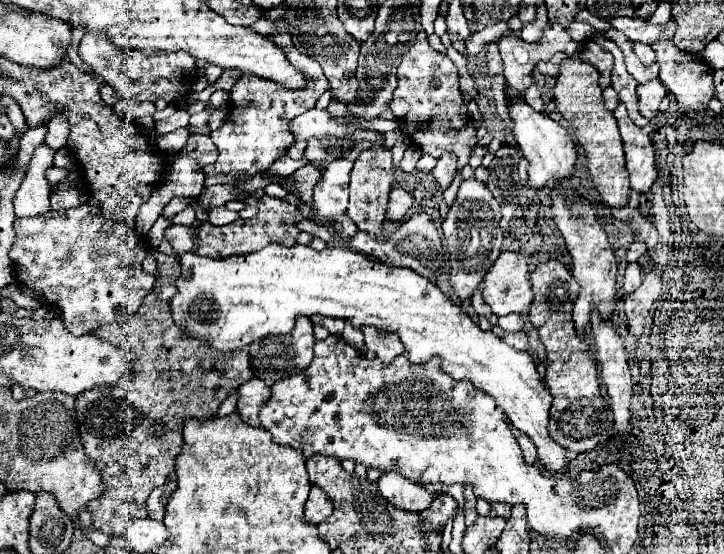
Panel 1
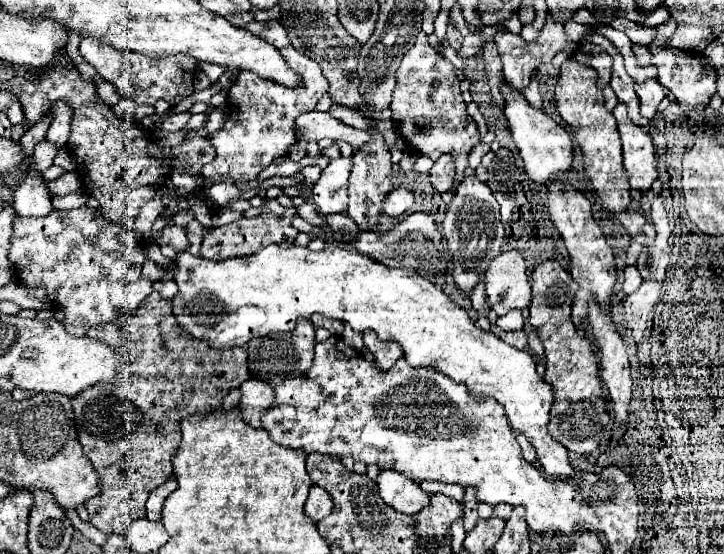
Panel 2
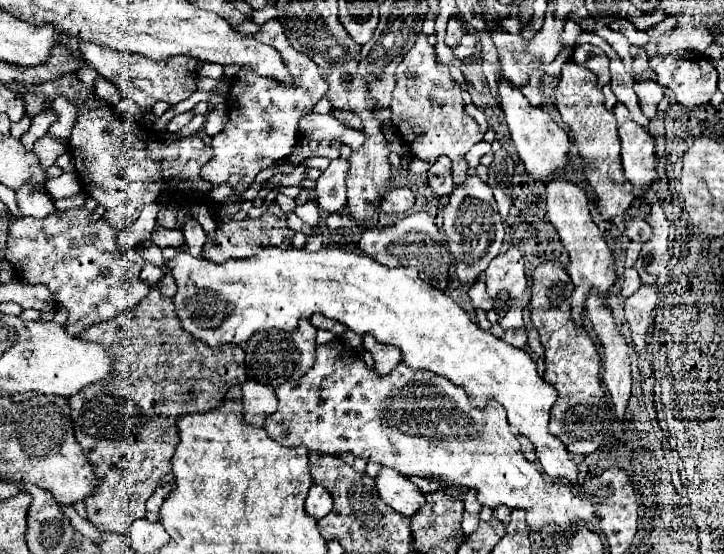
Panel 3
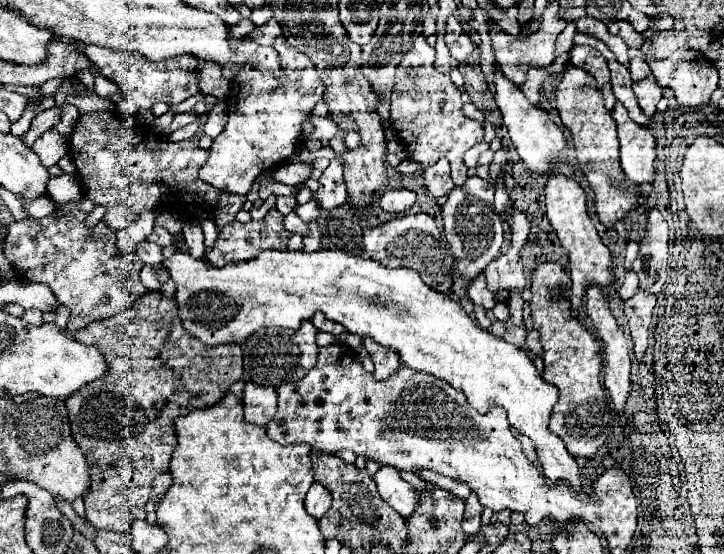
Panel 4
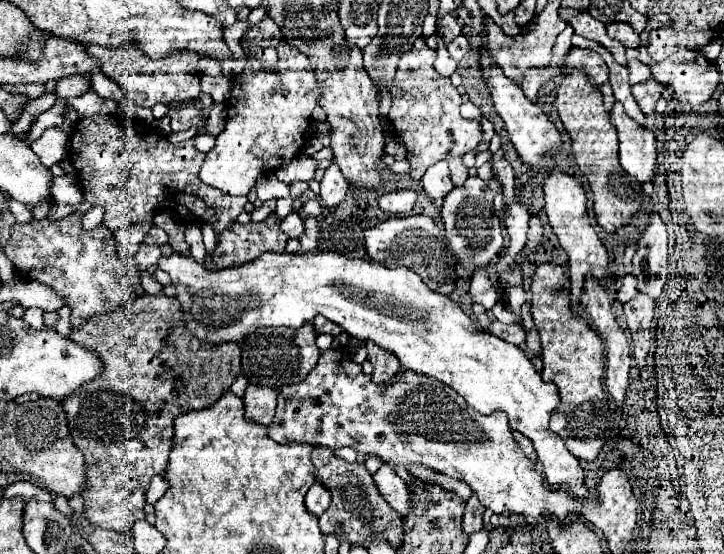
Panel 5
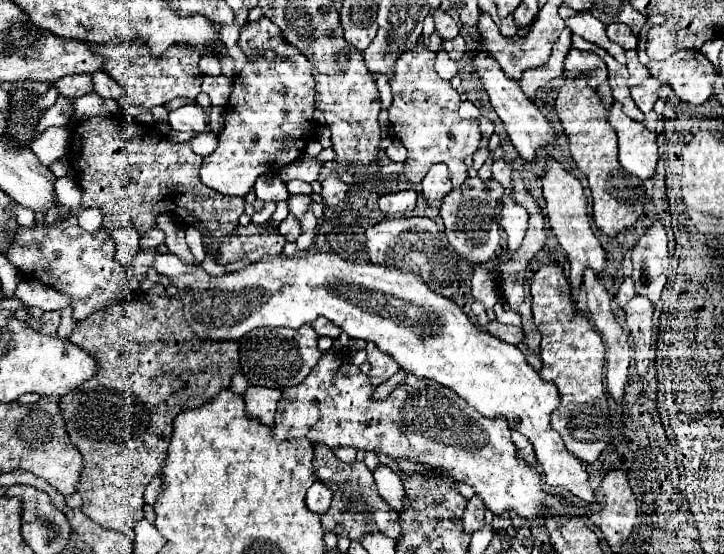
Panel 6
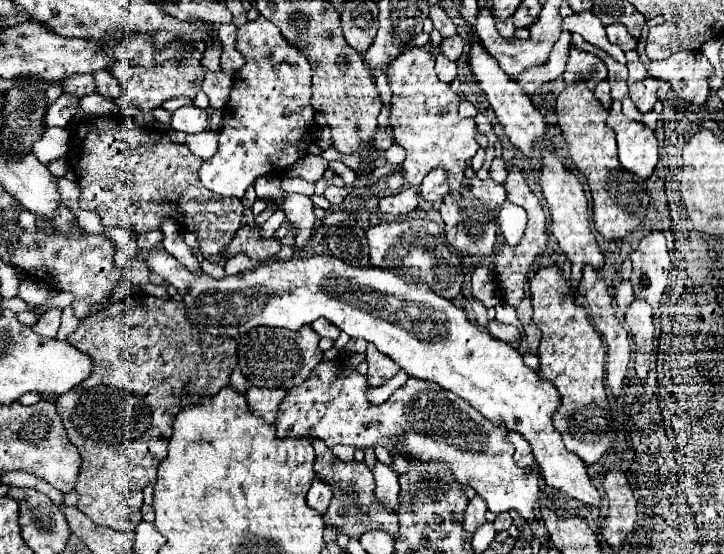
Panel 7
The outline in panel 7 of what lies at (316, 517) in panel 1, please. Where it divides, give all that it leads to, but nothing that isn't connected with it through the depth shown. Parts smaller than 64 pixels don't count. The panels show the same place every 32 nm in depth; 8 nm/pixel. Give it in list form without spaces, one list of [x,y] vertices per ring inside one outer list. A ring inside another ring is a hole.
[[[316,478],[316,480],[312,482],[312,488],[308,490],[308,506],[314,508],[314,510],[318,510],[320,514],[324,514],[324,512],[328,510],[330,500],[332,500],[332,490],[330,490],[330,486],[328,486],[324,480]]]

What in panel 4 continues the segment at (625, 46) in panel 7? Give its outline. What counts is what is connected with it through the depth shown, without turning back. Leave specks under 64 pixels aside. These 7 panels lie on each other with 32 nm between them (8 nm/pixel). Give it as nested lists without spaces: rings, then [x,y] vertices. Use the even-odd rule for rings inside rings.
[[[624,20],[612,22],[612,24],[608,26],[608,32],[620,36],[628,46],[634,46],[634,48],[640,48],[640,46],[646,42],[646,38],[644,38],[640,32],[636,32],[636,30],[632,28],[632,24],[628,24],[628,22],[624,22]]]

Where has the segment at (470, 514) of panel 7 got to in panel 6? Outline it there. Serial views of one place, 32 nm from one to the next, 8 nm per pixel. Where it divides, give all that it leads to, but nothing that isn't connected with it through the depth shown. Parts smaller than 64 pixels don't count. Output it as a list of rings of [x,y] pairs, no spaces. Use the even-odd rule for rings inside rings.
[[[476,496],[470,498],[468,500],[468,506],[464,510],[464,518],[462,518],[464,532],[472,534],[472,532],[480,530],[484,526],[484,512],[486,512],[484,502],[480,502],[480,498],[476,498]]]

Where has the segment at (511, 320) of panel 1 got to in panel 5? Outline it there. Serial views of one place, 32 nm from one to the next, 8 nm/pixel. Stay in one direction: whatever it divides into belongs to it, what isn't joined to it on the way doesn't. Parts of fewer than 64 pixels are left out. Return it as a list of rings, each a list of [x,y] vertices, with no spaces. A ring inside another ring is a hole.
[[[518,284],[518,286],[504,286],[504,292],[506,292],[506,300],[508,300],[508,306],[514,314],[520,314],[520,306],[524,304],[524,288]]]

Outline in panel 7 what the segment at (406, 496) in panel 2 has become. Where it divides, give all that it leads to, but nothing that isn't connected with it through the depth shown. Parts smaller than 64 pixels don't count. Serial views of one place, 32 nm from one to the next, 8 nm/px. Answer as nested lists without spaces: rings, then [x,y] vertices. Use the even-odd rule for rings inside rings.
[[[376,462],[372,466],[372,474],[374,474],[374,482],[376,482],[376,500],[378,504],[382,504],[388,510],[396,510],[396,502],[398,502],[398,494],[400,494],[400,484],[398,484],[398,474],[392,472],[386,464]]]

